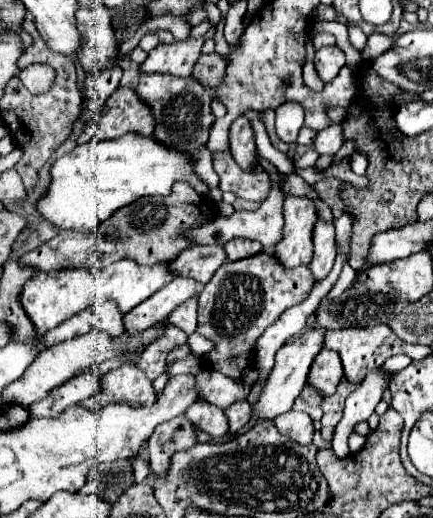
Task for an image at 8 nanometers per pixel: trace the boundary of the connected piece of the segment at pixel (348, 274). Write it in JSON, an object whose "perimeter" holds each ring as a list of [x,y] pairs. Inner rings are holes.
{"perimeter":[[[344,265],[344,269],[342,269],[342,273],[340,273],[340,279],[338,279],[338,283],[330,289],[330,293],[326,295],[326,299],[336,299],[338,295],[342,295],[352,283],[354,283],[354,279],[356,279],[356,271],[350,267],[350,265]]]}

